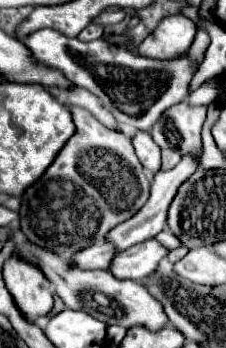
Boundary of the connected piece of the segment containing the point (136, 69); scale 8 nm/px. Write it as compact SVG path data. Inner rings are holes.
M39 29L31 35L25 35L21 41L37 63L61 71L73 85L95 93L103 101L105 109L113 113L119 125L141 131L151 131L153 123L163 115L167 107L189 97L189 85L197 73L197 65L189 53L181 55L179 59L165 61L143 59L143 55L105 39L83 43L79 39L67 39L55 29Z

